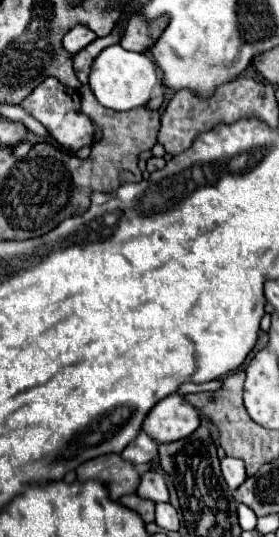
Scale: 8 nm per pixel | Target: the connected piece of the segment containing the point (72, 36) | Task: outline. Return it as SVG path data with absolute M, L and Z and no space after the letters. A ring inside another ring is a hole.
M75 26L73 30L69 30L69 34L65 34L63 46L65 46L71 54L77 54L77 52L81 52L87 44L91 44L95 38L97 38L97 34L93 34L91 30L85 30L83 26Z

